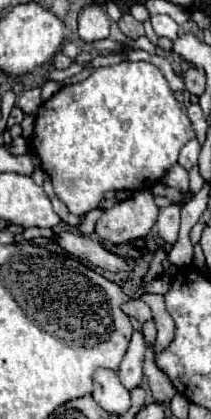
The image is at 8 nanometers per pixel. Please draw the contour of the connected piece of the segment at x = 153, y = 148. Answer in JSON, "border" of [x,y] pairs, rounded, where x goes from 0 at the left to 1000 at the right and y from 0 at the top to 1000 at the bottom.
{"border":[[[583,146],[450,165],[403,193],[280,212],[204,246],[147,322],[147,365],[175,370],[194,403],[242,422],[261,465],[318,489],[327,508],[403,513],[469,494],[507,456],[668,456],[725,446],[839,389],[858,351],[905,332],[924,332],[915,298],[801,212],[763,165],[697,146]]]}

